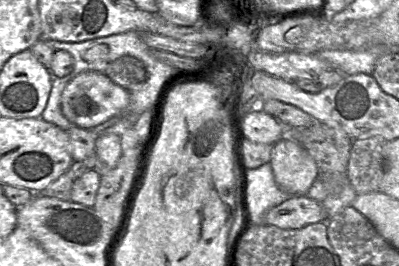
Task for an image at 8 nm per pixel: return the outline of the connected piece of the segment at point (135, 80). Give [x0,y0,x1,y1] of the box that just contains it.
[105,56,148,91]

